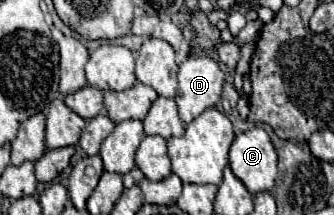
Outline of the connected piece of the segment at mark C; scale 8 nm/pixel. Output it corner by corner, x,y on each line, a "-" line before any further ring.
255,127
235,137
229,149
229,167
245,179
245,187
253,191
271,191
277,177
277,153
265,129

